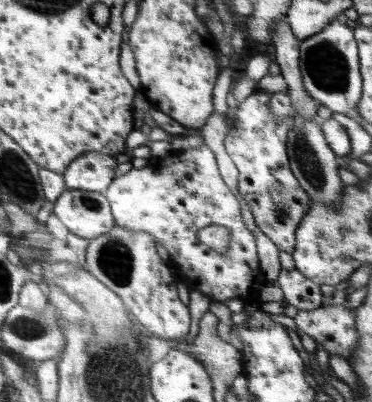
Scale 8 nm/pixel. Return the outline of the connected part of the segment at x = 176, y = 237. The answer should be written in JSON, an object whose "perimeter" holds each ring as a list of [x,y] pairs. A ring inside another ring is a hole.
{"perimeter":[[[202,144],[200,147],[160,158],[160,163],[154,167],[131,168],[127,173],[119,173],[103,195],[110,201],[117,226],[133,232],[148,232],[184,275],[184,283],[188,289],[204,292],[214,302],[223,302],[226,299],[244,298],[246,289],[258,285],[263,287],[268,282],[259,266],[254,234],[240,217],[240,202],[238,197],[232,195],[233,192],[222,178],[215,152]],[[209,225],[222,225],[230,230],[229,248],[225,254],[216,253],[199,240],[198,232]]]}

